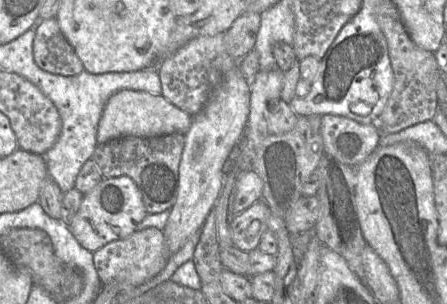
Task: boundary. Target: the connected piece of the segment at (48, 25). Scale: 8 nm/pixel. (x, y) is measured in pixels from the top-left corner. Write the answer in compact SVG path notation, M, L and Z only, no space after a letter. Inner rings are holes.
M56 17L39 20L34 28L33 57L39 68L63 76L75 76L84 70Z

